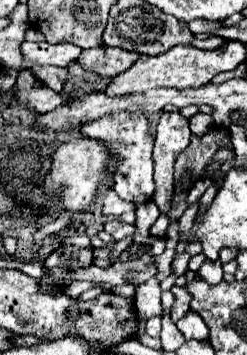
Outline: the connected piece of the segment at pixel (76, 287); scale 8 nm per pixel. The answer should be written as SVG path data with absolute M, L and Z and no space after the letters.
M74 281L70 285L62 286L62 292L70 298L76 299L82 292L90 288L90 284L93 285L89 281Z

